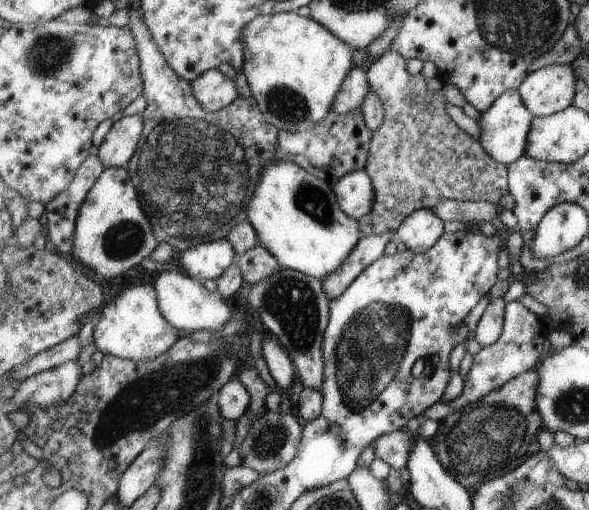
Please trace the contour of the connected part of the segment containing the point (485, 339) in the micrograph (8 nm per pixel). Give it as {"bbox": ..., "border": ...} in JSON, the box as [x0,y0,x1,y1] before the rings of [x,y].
{"bbox":[476,297,509,347],"border":[[[504,297],[491,299],[476,331],[476,339],[483,347],[501,340],[505,329],[508,305],[509,303],[504,300]]]}

